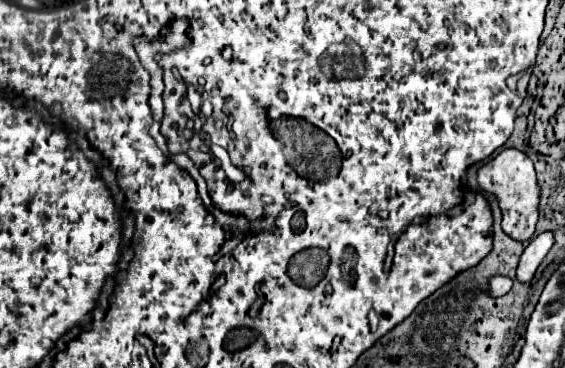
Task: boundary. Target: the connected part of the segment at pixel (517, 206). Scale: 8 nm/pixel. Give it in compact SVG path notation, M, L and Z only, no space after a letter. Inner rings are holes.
M505 148L493 160L489 160L483 168L479 168L477 182L485 192L497 196L503 216L507 220L507 228L503 228L503 232L517 242L531 240L535 234L537 220L539 220L541 190L537 188L535 168L533 168L533 162L529 160L529 156L525 156L523 152L519 152L515 148Z

